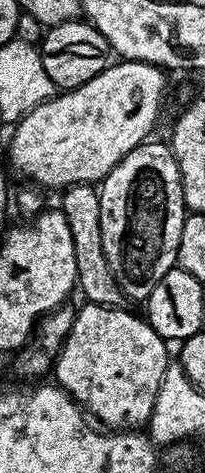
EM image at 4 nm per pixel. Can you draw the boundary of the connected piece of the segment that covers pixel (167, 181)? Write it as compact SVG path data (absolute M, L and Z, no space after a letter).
M146 140L141 142L99 183L99 228L103 232L103 252L111 272L125 293L126 299L148 299L150 292L167 276L167 272L177 266L179 232L183 232L183 220L187 213L181 172L176 156L166 143Z

